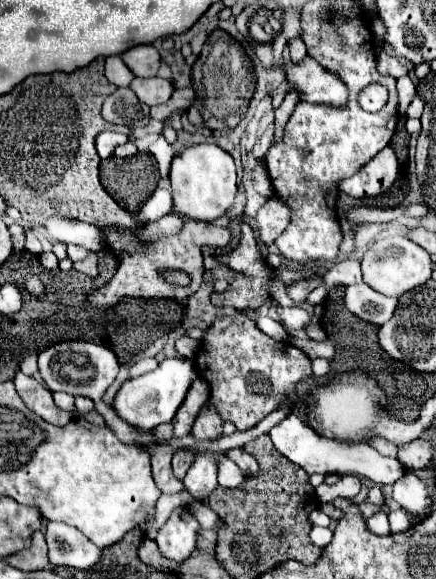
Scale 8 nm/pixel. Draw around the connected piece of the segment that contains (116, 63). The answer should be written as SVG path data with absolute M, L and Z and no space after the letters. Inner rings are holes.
M107 57L107 63L105 63L105 77L117 85L117 87L129 87L129 83L133 81L133 73L129 71L129 67L121 61L121 57Z

